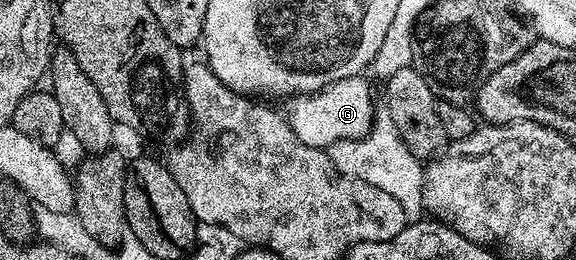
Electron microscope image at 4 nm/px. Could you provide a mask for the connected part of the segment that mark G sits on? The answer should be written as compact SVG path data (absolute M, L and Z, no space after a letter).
M364 75L348 76L339 82L331 82L312 94L302 94L290 99L287 119L291 130L307 146L328 149L340 140L361 140L373 129L375 107L373 92Z

